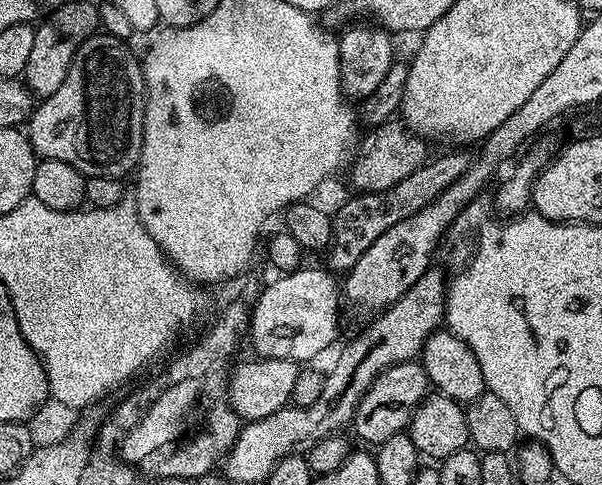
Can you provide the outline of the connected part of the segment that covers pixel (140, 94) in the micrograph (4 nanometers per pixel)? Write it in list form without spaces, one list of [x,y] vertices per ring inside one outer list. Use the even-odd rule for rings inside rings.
[[[95,33],[89,39],[85,39],[80,45],[80,49],[76,53],[76,57],[72,61],[72,65],[68,69],[68,77],[64,77],[64,85],[60,85],[60,89],[56,89],[56,93],[52,93],[52,97],[41,100],[35,106],[33,115],[28,120],[28,134],[30,136],[30,144],[34,146],[35,155],[51,159],[52,161],[68,161],[68,165],[72,165],[82,175],[87,177],[112,177],[113,179],[122,179],[126,174],[133,172],[138,165],[138,158],[142,156],[142,134],[144,133],[144,117],[146,109],[146,83],[144,73],[142,72],[142,64],[136,58],[130,56],[130,51],[126,48],[127,44],[120,39],[113,39],[105,33]]]

